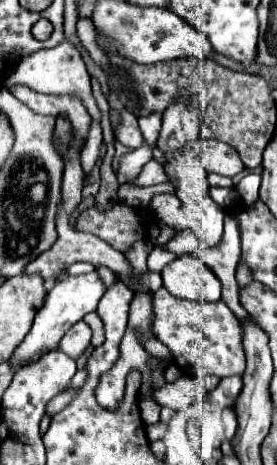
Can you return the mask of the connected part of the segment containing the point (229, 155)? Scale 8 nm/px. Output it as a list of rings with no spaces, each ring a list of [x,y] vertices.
[[[202,140],[200,142],[200,160],[206,172],[216,172],[222,176],[234,176],[244,170],[238,152],[220,140]]]

